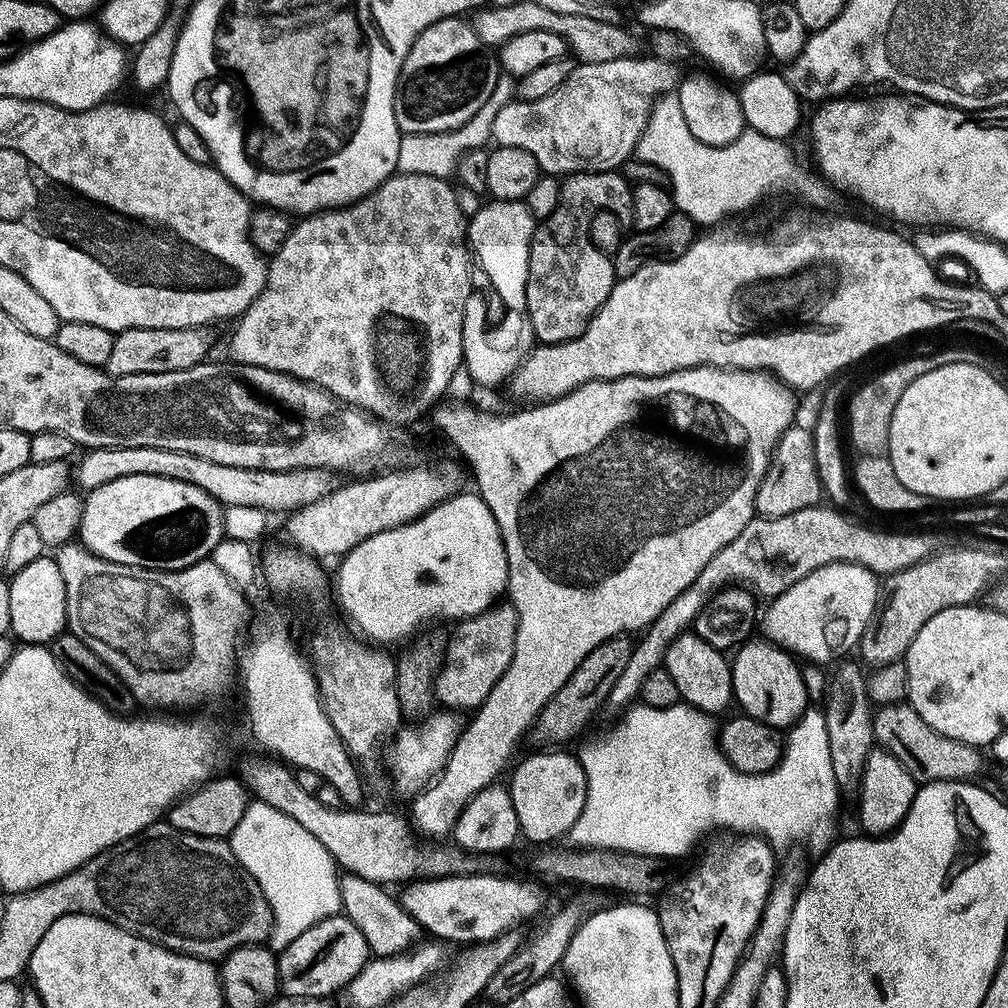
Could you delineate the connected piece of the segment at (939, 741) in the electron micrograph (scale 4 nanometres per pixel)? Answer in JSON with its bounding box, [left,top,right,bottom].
[872,702,984,784]

